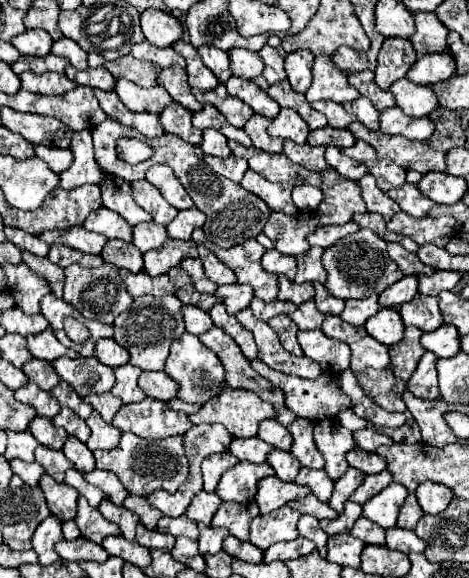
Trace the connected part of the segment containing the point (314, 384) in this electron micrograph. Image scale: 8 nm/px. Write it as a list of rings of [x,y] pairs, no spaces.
[[[255,358],[253,362],[253,368],[267,380],[273,380],[273,384],[281,384],[283,392],[285,392],[285,398],[287,398],[287,408],[299,416],[299,418],[307,418],[307,420],[323,420],[323,418],[333,418],[337,416],[339,412],[351,408],[351,398],[341,390],[339,382],[337,382],[337,376],[331,376],[331,374],[321,374],[317,380],[305,380],[305,378],[297,378],[297,376],[287,376],[283,372],[277,372],[277,370],[271,370],[265,362],[261,362],[259,358]]]

